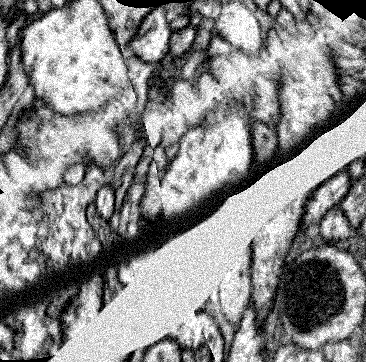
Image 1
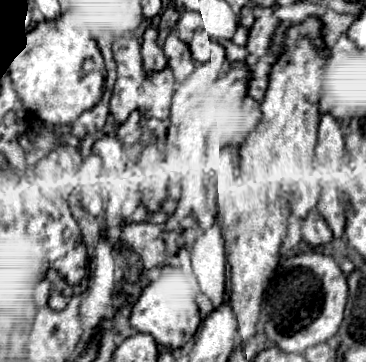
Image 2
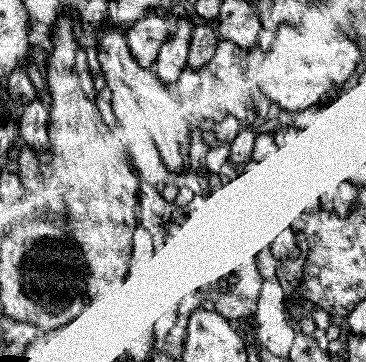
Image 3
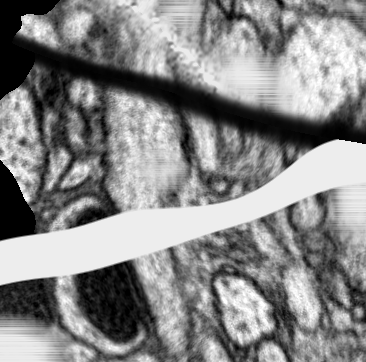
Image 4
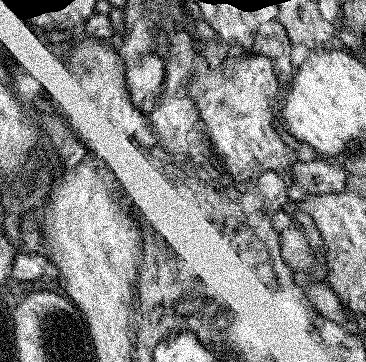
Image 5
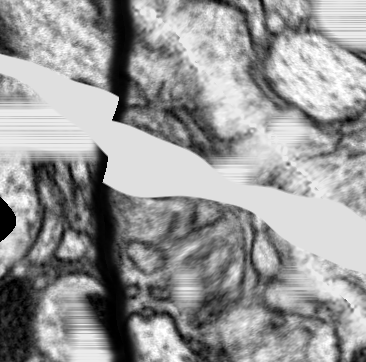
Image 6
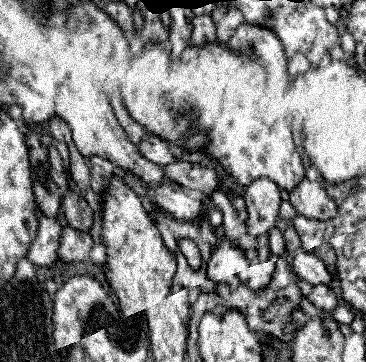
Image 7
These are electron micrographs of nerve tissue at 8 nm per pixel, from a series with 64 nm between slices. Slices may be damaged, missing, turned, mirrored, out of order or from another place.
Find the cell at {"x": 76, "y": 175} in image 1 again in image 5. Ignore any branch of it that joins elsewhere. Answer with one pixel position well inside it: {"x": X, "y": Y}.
{"x": 297, "y": 194}

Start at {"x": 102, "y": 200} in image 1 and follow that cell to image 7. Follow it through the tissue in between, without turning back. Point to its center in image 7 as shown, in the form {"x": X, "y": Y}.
{"x": 312, "y": 269}

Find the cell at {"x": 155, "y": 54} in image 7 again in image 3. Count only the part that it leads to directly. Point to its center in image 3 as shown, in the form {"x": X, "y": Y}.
{"x": 145, "y": 37}

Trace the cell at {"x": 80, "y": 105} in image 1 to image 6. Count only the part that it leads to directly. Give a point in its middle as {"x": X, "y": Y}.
{"x": 323, "y": 76}

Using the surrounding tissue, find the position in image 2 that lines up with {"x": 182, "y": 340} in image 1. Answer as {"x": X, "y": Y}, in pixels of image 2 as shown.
{"x": 159, "y": 335}

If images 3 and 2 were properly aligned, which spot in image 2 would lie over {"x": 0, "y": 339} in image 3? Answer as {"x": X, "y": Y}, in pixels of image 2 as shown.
{"x": 339, "y": 359}

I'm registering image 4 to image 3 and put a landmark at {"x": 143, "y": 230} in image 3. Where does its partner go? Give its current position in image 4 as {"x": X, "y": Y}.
{"x": 174, "y": 199}

